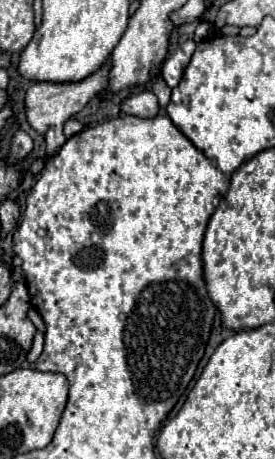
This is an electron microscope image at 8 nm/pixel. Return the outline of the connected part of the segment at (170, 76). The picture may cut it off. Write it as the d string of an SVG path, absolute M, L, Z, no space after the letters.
M187 40L187 42L183 42L183 44L177 48L177 52L173 52L173 54L163 62L161 76L163 76L163 80L165 80L171 88L179 84L179 80L181 80L181 76L183 76L183 70L185 70L185 66L189 64L193 52L195 52L195 42L193 42L193 40Z

